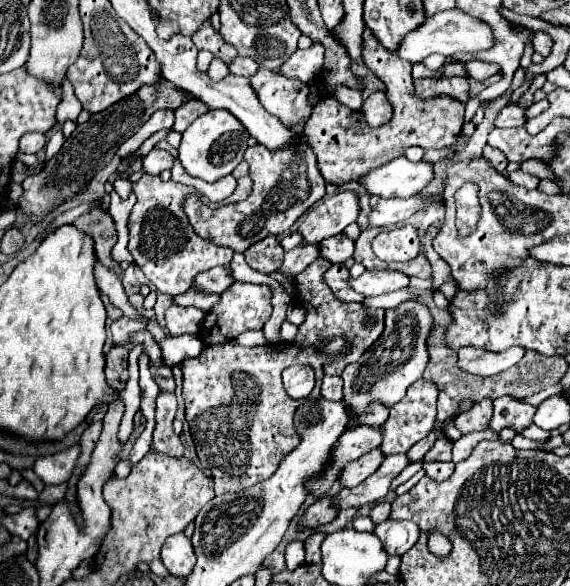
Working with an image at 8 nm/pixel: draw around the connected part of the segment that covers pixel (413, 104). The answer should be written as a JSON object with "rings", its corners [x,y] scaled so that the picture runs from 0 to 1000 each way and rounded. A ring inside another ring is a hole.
{"rings":[[[647,48],[637,51],[633,102],[644,109],[651,123],[658,123],[658,130],[679,150],[679,171],[689,181],[686,208],[665,218],[651,218],[647,212],[640,212],[637,195],[619,191],[616,184],[595,177],[588,167],[567,167],[549,184],[549,195],[535,215],[535,232],[542,232],[542,246],[556,266],[563,300],[591,317],[623,307],[633,294],[640,294],[640,287],[654,287],[654,280],[675,280],[675,273],[704,266],[718,249],[795,249],[812,215],[816,177],[795,171],[791,164],[763,164],[749,171],[732,167],[721,137],[721,109],[714,102],[696,99],[689,89],[675,85],[668,72],[647,55]]]}

